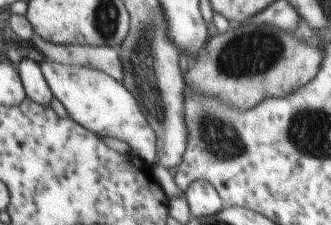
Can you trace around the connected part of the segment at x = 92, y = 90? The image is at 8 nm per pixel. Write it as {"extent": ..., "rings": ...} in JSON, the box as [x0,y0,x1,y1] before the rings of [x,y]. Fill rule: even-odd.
{"extent":[39,62,157,164],"rings":[[[57,62],[39,63],[43,77],[53,95],[61,101],[68,116],[85,129],[101,138],[116,137],[131,146],[137,157],[145,158],[150,164],[156,161],[157,138],[154,129],[139,109],[138,101],[116,78],[108,73],[84,66],[68,66]]]}

